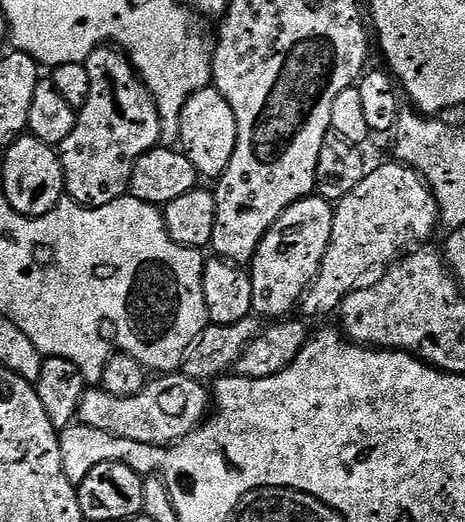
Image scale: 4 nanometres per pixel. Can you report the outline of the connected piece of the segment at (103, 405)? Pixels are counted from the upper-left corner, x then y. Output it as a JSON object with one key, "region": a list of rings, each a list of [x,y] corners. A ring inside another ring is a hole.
{"region":[[[161,373],[150,378],[145,388],[131,397],[117,397],[115,393],[107,393],[100,385],[90,386],[79,401],[76,422],[82,427],[99,429],[103,433],[111,433],[120,439],[164,446],[187,438],[196,427],[205,422],[210,411],[211,391],[202,380],[192,379],[184,373]]]}

